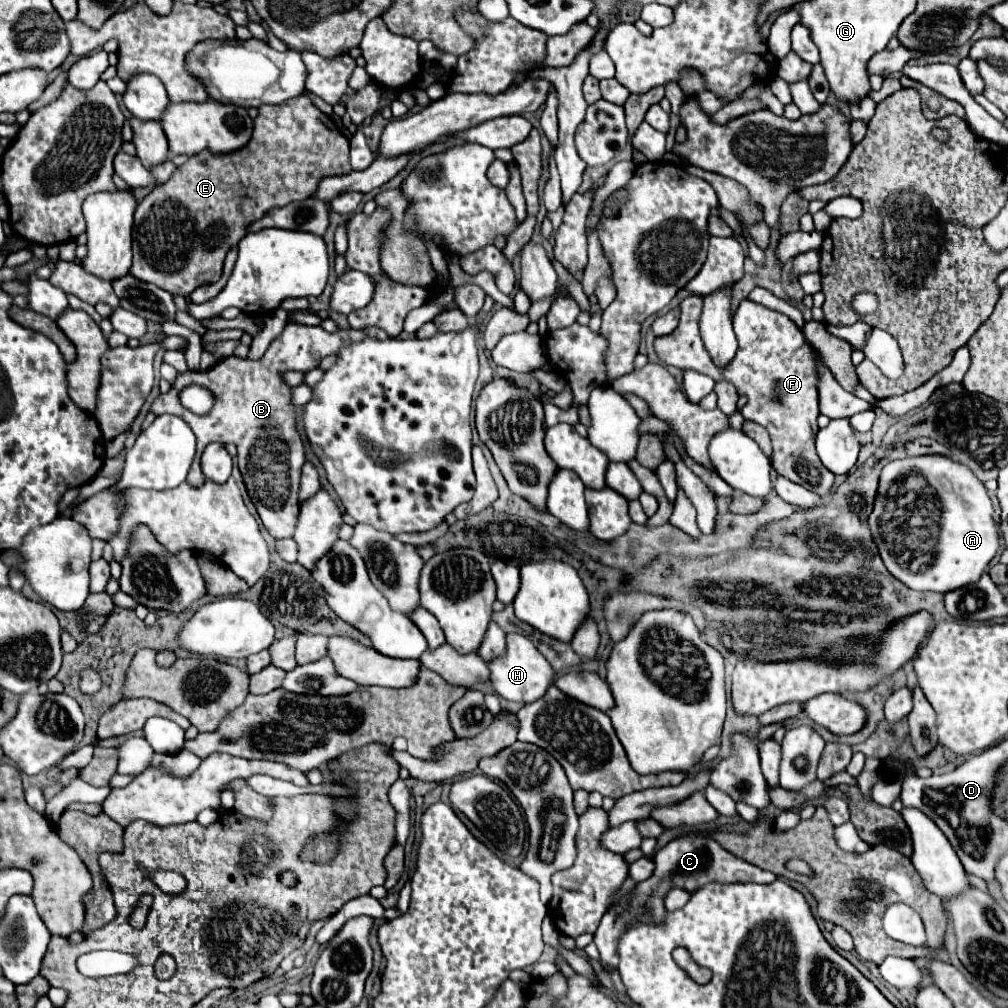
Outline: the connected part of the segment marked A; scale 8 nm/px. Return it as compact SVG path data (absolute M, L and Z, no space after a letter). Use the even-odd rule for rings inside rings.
M932 454L916 456L916 470L908 470L908 474L888 474L888 490L880 490L878 486L868 526L888 572L912 590L932 590L944 594L972 584L984 574L998 550L998 528L992 520L992 502L984 484L964 464L942 454L936 454L936 458ZM920 466L930 466L929 484L936 494L940 494L942 514L940 508L936 508L936 518L920 518L920 530L930 528L930 532L920 532L916 538L916 498L912 504L910 498L902 500L890 496L890 488L894 482L904 480L912 472L920 471L924 478L928 478Z

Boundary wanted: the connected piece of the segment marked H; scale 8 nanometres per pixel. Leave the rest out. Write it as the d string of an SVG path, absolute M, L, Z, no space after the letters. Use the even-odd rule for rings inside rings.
M508 634L508 652L504 658L490 662L490 682L494 686L494 692L506 700L512 702L520 702L520 704L532 704L536 700L540 700L548 686L552 684L556 672L550 666L550 662L536 650L536 646L520 634Z

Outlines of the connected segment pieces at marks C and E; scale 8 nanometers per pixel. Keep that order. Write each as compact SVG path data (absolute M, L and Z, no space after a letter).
M696 834L680 836L672 842L668 842L664 848L660 848L654 854L654 864L656 864L656 868L652 872L652 876L644 882L638 882L632 892L622 896L602 916L602 922L600 922L600 926L594 934L594 944L598 944L602 964L606 964L606 966L616 966L618 964L618 938L622 938L622 934L630 926L636 926L636 924L656 924L656 926L660 926L660 924L664 924L664 918L666 918L664 896L672 888L682 888L682 890L692 894L694 890L700 890L702 886L712 884L712 882L718 882L718 884L734 884L734 882L770 884L770 882L776 880L776 876L772 872L764 872L764 870L744 862L742 858L736 858L734 854L724 850L710 836L696 836Z
M306 94L290 98L288 102L276 106L260 106L260 114L254 120L254 134L248 148L236 150L236 154L228 154L228 158L212 158L212 154L196 154L196 158L188 158L188 162L178 166L178 170L166 184L156 186L138 204L132 230L134 264L130 268L130 274L172 294L188 296L196 286L218 282L226 252L236 246L238 240L246 234L244 222L262 218L262 214L274 206L286 206L292 200L310 198L314 192L316 194L312 198L318 198L326 204L330 204L344 192L370 192L396 176L406 166L410 156L412 152L400 158L376 158L366 170L352 172L348 138L336 128L330 116L314 106L314 102Z

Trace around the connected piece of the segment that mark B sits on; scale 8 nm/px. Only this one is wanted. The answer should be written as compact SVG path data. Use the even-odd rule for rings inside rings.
M288 322L286 330L282 332L282 336L278 336L270 348L266 350L266 354L260 360L250 360L250 358L240 358L240 356L226 356L222 360L216 362L214 368L206 370L206 372L194 372L194 370L186 370L182 374L176 376L176 382L172 384L172 388L166 394L160 394L154 402L150 412L154 414L174 414L180 416L196 434L198 440L198 448L196 448L196 456L192 462L192 468L188 472L186 482L190 486L200 486L204 484L205 477L200 470L200 454L202 450L208 446L208 442L234 442L238 448L238 464L240 464L240 472L246 484L246 490L260 514L262 524L266 526L266 530L270 532L272 538L292 538L294 528L296 528L296 520L298 520L298 490L300 490L300 472L302 466L306 462L306 452L304 452L304 444L300 438L300 432L296 430L296 406L290 404L292 400L292 386L288 386L284 382L284 372L286 370L314 370L318 366L318 362L322 358L326 358L328 354L336 354L340 348L350 346L354 342L360 342L364 338L378 338L384 340L388 338L388 334L384 330L376 326L371 326L362 330L339 329L336 333L326 332L322 326L304 326L298 322ZM188 384L202 384L206 388L210 388L216 394L216 404L212 408L210 414L206 416L196 416L190 410L182 408L180 400L178 400L178 392L188 386Z

